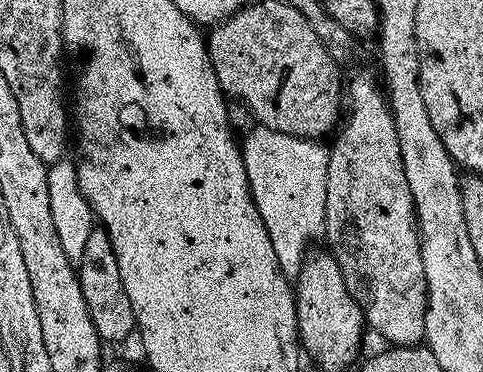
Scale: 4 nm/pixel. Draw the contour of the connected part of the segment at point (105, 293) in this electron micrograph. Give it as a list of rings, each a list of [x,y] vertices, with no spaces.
[[[95,227],[91,235],[87,235],[83,255],[76,262],[75,270],[83,299],[87,303],[87,311],[91,315],[91,323],[95,323],[95,331],[101,336],[102,342],[125,341],[129,336],[132,338],[135,333],[135,315],[131,311],[127,291],[123,291],[123,283],[119,279],[119,263],[115,259],[111,239],[104,229]]]

